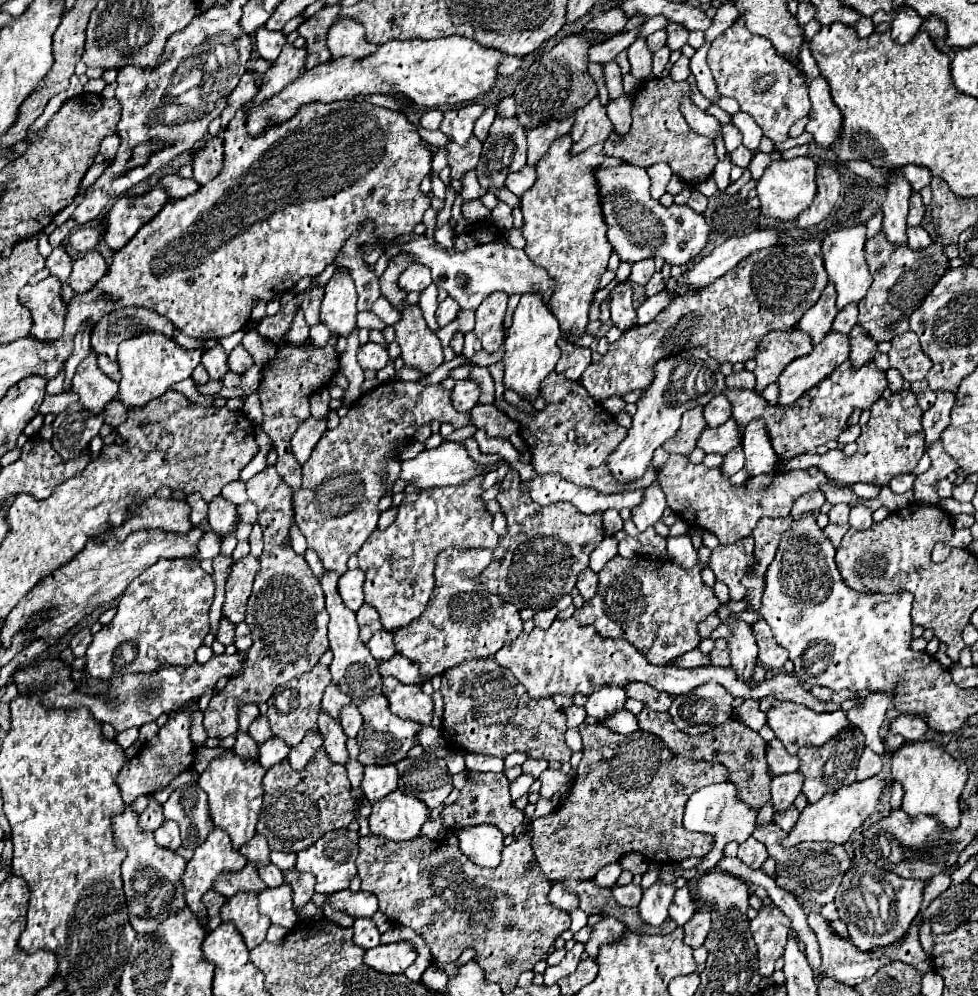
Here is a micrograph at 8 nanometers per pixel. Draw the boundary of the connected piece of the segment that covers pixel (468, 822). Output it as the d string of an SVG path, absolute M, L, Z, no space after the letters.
M462 771L462 773L454 775L452 779L454 779L454 787L460 789L460 797L458 797L456 803L444 807L444 811L442 811L444 827L448 831L456 831L456 829L472 827L472 825L482 825L482 823L490 823L490 825L496 825L504 835L512 835L522 825L524 813L518 811L512 805L510 789L508 789L510 783L508 783L504 773Z

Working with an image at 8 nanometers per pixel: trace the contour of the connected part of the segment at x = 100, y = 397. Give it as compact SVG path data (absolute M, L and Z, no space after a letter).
M90 351L90 355L78 365L72 377L72 391L80 395L84 407L88 407L88 411L94 415L102 413L108 401L112 401L118 393L118 383L114 383L102 373L102 369L96 363L96 357L98 355Z

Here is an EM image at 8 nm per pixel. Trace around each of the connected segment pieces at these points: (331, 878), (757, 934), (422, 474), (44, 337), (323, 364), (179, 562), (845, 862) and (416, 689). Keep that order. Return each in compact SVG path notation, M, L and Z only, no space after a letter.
M336 829L322 835L310 849L296 853L296 869L312 871L316 875L316 893L336 893L348 889L350 879L356 875L356 857L358 857L358 833L350 829Z
M766 905L750 921L750 931L758 947L760 975L770 977L774 973L776 959L784 955L790 933L790 917L786 917L776 905Z
M444 441L438 449L424 449L418 457L402 461L402 475L400 479L408 481L410 485L416 485L420 489L430 489L430 487L442 487L442 485L462 485L470 481L470 477L476 477L478 473L488 473L494 471L502 465L502 461L492 463L492 465L482 465L474 461L464 443L454 443L454 441Z
M46 277L36 285L26 285L20 289L20 305L32 313L30 337L50 343L62 337L66 307L60 297L60 281L56 277Z
M290 301L280 307L280 311L274 317L264 317L258 323L258 333L264 339L270 339L276 343L276 357L270 359L262 371L262 383L258 387L260 403L264 409L264 423L262 429L264 433L272 439L276 451L278 451L278 461L276 461L276 471L278 475L292 487L300 487L300 477L302 477L302 467L296 463L292 449L290 449L290 439L300 427L302 421L310 417L310 397L328 385L328 381L338 373L338 357L340 353L336 351L338 343L338 333L330 333L330 339L324 347L316 347L310 341L302 345L292 345L284 337L294 321L298 307L296 301Z
M162 559L156 565L148 567L138 579L128 585L126 593L120 599L120 611L112 623L94 635L94 641L86 651L84 671L100 679L110 679L114 673L144 673L158 669L158 665L190 667L196 661L196 649L202 645L204 637L210 631L208 611L214 599L214 589L216 585L212 581L212 575L206 573L194 559Z
M774 821L764 823L764 825L756 825L754 833L752 833L760 843L766 845L768 855L776 861L776 869L778 869L778 885L790 893L794 893L794 897L798 897L802 903L812 903L812 905L826 905L830 901L834 901L836 889L844 877L844 873L850 869L850 857L844 851L842 845L834 845L834 843L802 843L796 847L782 847L780 841L784 837L782 829L778 829L778 825L774 825Z
M394 677L384 679L384 689L390 711L402 719L412 719L420 725L430 725L434 715L434 703L430 695L424 695L420 685L404 685Z

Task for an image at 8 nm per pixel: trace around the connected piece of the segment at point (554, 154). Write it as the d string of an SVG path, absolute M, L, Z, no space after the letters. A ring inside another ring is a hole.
M570 135L558 137L550 145L544 157L536 163L538 179L534 187L520 198L524 213L522 233L528 243L526 255L536 265L544 267L556 281L556 289L548 307L558 317L564 339L584 333L588 325L588 309L612 255L612 245L606 239L606 221L600 207L602 197L596 169L624 163L622 159L606 157L602 153L602 145L594 145L580 155L570 155L570 145Z

